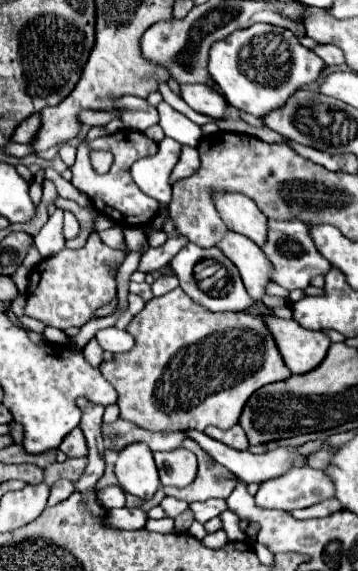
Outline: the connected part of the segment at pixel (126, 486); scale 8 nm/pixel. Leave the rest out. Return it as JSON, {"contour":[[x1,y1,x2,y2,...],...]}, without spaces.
{"contour":[[133,443,119,451,115,475,123,491,141,499,151,499,159,487,159,475,153,453,145,443]]}

